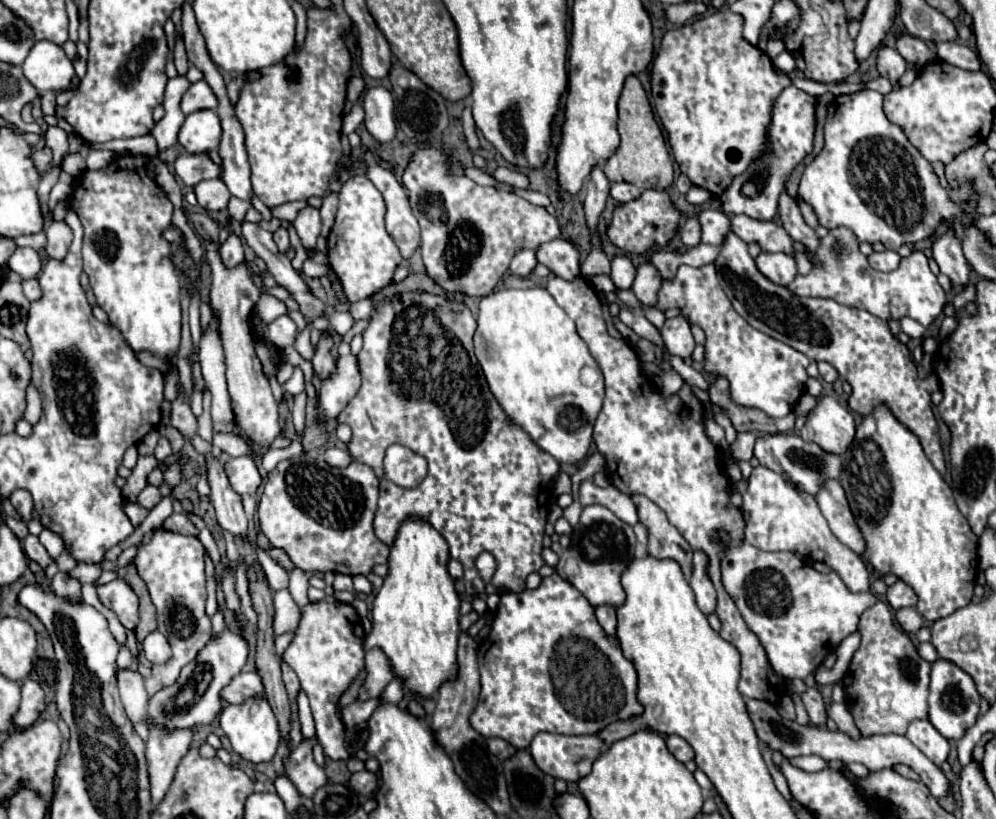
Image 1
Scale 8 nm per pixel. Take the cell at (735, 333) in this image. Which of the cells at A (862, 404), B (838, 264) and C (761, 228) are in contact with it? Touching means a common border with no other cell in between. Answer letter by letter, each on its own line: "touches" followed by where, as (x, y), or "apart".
A: touches (751, 324)
B: apart
C: apart

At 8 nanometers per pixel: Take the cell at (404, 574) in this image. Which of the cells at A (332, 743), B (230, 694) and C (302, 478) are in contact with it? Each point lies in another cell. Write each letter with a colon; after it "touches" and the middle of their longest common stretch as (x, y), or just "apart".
A: touches (363, 643)
B: apart
C: touches (388, 554)

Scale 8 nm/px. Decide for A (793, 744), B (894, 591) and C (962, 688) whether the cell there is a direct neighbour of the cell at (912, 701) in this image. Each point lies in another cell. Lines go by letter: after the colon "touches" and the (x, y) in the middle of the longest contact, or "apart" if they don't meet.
A: touches (883, 734)
B: touches (887, 603)
C: touches (928, 691)

